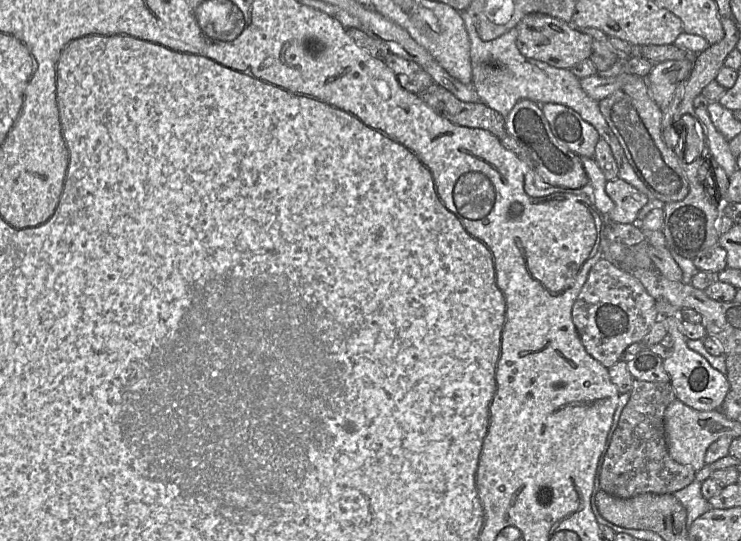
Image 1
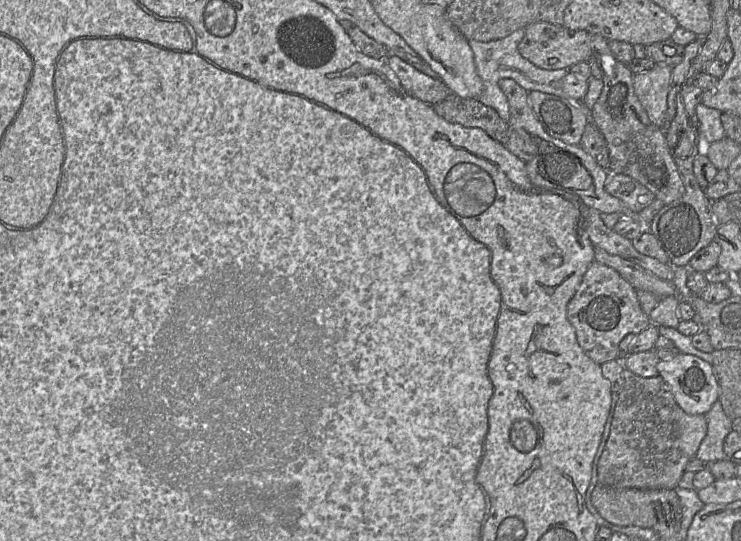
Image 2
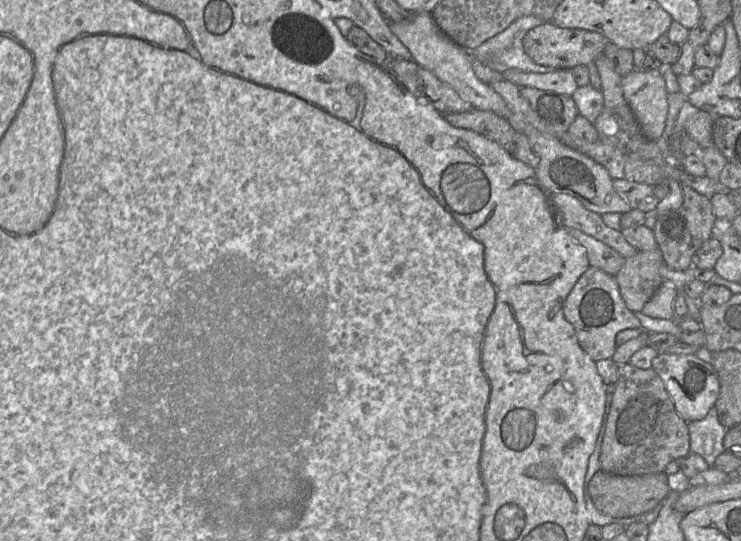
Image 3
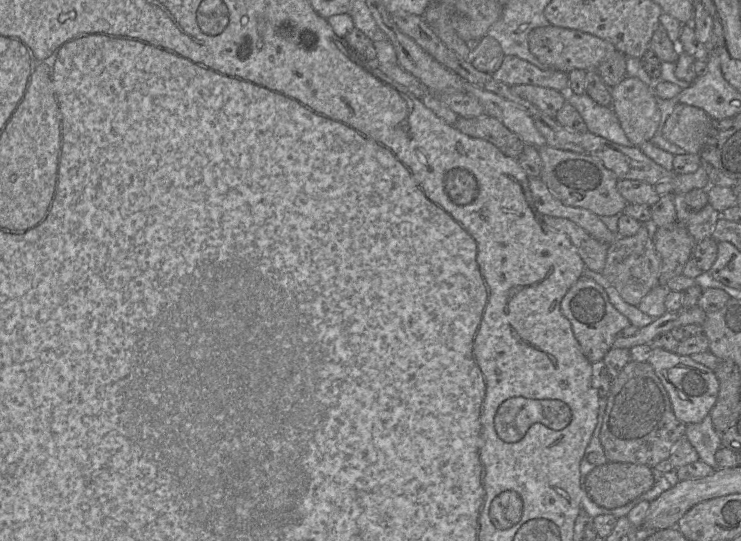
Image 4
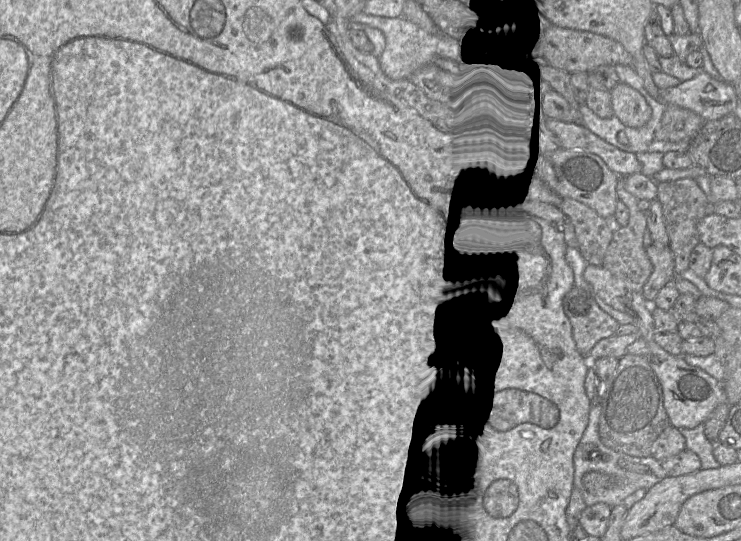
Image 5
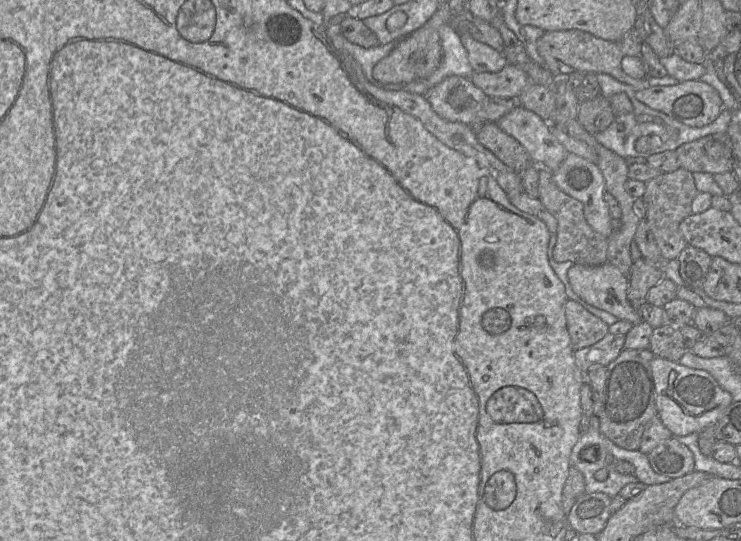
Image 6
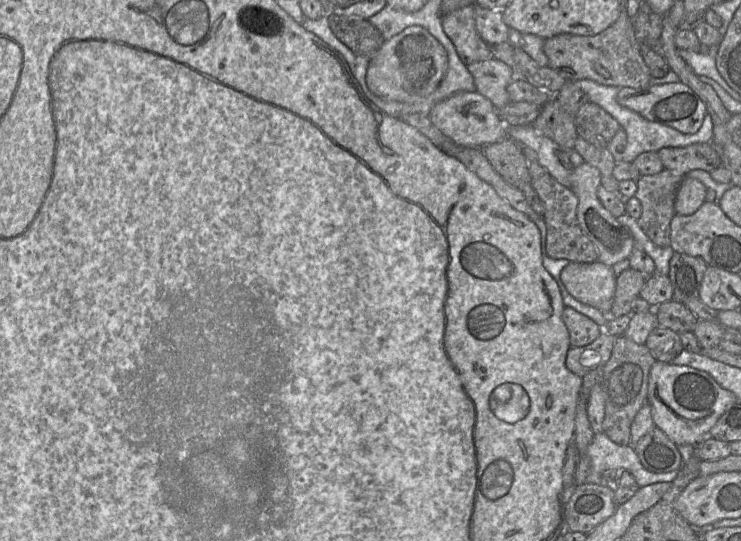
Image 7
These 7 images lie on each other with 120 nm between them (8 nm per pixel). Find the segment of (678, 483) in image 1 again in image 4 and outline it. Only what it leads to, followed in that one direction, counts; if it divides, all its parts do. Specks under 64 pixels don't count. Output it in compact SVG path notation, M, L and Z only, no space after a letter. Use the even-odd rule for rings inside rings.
M630 360L612 381L600 442L608 462L653 468L669 458L675 444L685 437L686 425L676 418L669 395L652 365Z

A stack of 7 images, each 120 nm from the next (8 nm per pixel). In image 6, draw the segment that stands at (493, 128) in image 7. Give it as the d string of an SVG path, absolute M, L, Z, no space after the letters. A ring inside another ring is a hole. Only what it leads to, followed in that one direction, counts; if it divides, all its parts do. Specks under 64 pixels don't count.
M449 76L442 82L432 87L425 95L432 109L442 118L460 122L473 128L478 128L484 123L484 106L488 97L481 89L476 87L471 78Z

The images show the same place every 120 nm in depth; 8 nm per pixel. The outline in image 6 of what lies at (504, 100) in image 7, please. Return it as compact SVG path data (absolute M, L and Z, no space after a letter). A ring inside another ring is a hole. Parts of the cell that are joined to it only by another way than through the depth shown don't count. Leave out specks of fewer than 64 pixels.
M511 63L496 73L475 72L471 80L490 98L513 100L517 100L521 92L531 83L528 75Z

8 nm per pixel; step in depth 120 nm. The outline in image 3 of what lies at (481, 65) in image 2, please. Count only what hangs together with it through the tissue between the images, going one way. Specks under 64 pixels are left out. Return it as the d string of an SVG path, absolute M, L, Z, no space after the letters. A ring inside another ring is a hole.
M522 16L501 33L486 40L471 52L483 65L503 73L508 69L548 73L555 69L535 63L524 51L523 38L532 28L545 23L536 16Z

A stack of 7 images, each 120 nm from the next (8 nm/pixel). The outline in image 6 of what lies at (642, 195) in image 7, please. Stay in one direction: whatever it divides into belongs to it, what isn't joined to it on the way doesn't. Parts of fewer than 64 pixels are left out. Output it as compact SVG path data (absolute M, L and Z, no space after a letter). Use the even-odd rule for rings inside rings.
M679 168L673 172L661 173L645 183L646 190L642 196L645 203L645 218L655 238L662 259L670 261L677 259L688 244L682 236L679 225L688 216L692 215L692 202L699 193L692 172Z

